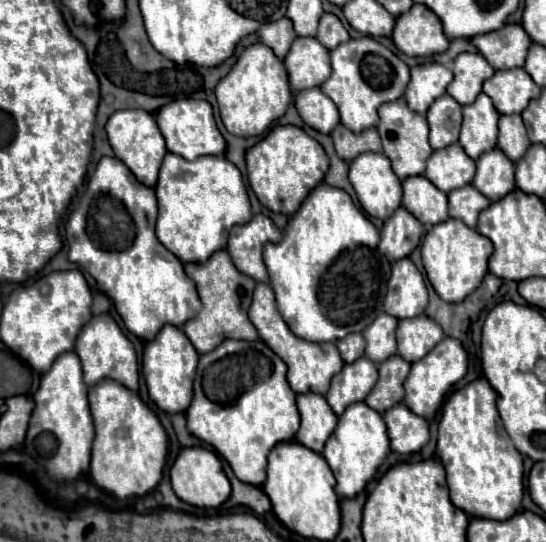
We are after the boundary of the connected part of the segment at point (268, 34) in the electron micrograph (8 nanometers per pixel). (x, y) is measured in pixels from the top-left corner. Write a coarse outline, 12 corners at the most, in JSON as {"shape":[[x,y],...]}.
{"shape":[[279,18],[257,30],[263,44],[285,58],[297,36],[291,20]]}

